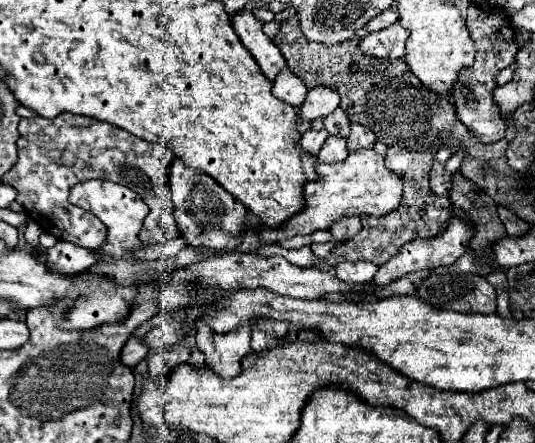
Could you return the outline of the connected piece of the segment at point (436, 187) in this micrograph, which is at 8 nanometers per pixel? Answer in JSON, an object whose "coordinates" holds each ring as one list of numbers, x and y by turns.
{"coordinates":[[434,161,432,173,430,173,430,189,436,195,444,195,444,197,448,197,452,189,452,173,448,173,446,167,438,161]]}

